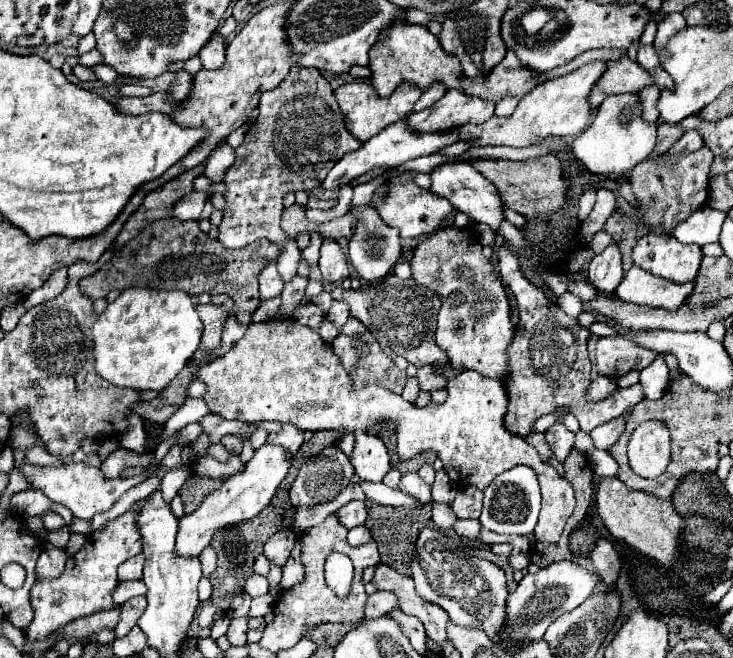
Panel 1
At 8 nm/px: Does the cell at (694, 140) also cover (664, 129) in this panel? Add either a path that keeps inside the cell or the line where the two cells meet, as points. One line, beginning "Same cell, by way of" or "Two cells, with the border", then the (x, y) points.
Two cells, with the border (668, 152), (673, 147), (673, 144), (675, 144), (677, 140), (680, 140), (681, 136), (683, 136), (683, 134), (686, 132)

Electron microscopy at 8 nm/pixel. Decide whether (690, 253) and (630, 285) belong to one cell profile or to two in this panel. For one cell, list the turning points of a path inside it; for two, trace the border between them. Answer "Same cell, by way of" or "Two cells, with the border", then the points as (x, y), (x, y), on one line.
Two cells, with the border (635, 264), (675, 284), (694, 283)

